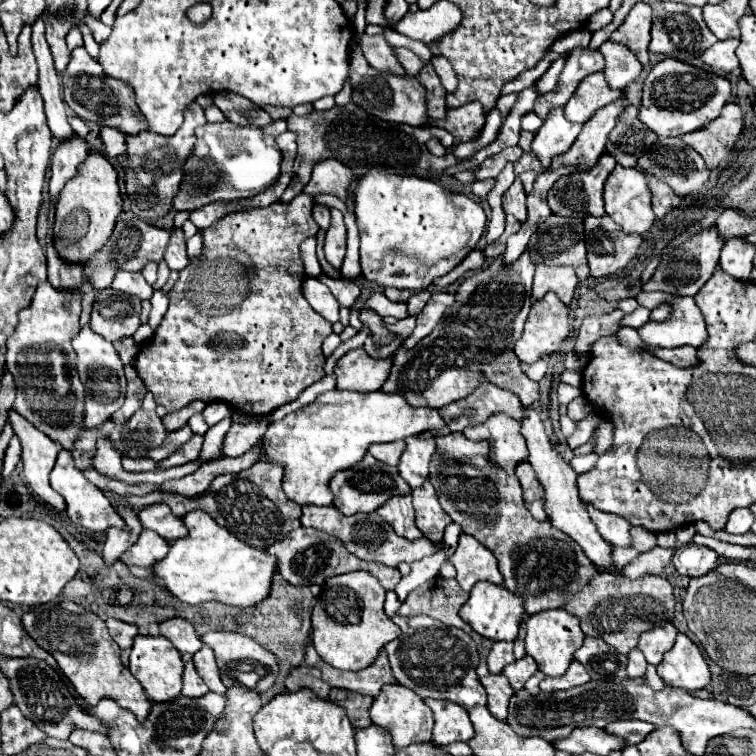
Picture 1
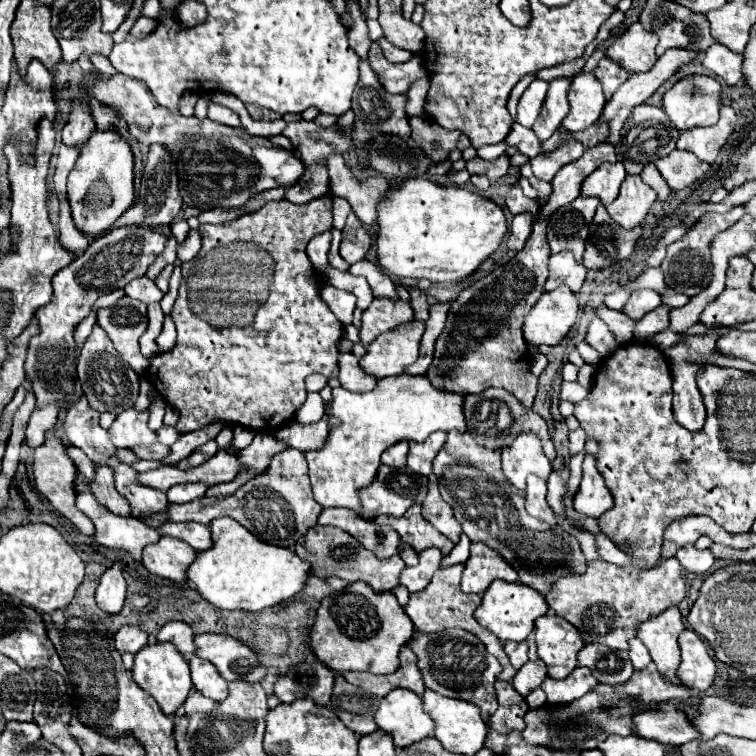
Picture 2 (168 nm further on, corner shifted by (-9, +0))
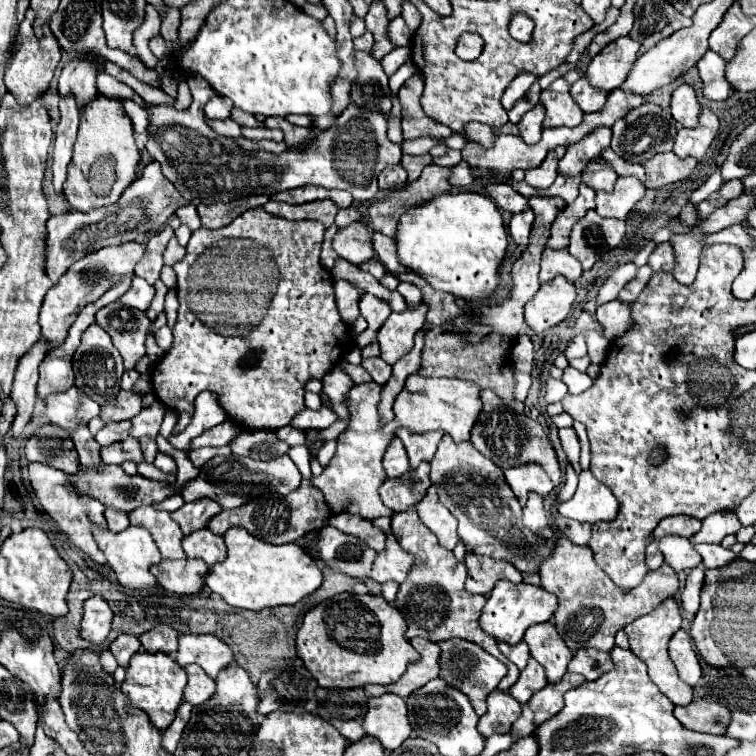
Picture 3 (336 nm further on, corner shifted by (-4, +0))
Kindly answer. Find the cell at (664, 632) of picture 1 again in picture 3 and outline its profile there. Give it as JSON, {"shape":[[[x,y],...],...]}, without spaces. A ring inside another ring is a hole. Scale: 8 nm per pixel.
{"shape":[[[667,598],[663,600],[653,612],[637,618],[635,622],[631,622],[629,626],[625,626],[625,634],[629,638],[629,644],[631,644],[631,652],[643,660],[647,664],[647,672],[649,672],[649,678],[659,686],[659,690],[677,706],[687,706],[691,700],[693,700],[693,688],[689,684],[685,684],[671,658],[669,658],[669,652],[667,652],[667,644],[671,640],[671,636],[681,628],[681,612],[679,612],[679,606],[673,598]]]}

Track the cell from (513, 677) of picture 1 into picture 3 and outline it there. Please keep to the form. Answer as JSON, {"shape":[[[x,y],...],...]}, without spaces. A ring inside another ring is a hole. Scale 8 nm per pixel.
{"shape":[[[529,658],[527,666],[521,670],[521,676],[519,676],[519,680],[511,686],[509,694],[511,694],[517,702],[525,704],[525,702],[531,700],[531,696],[533,696],[535,692],[539,692],[541,688],[545,688],[545,684],[547,684],[547,678],[545,678],[543,666],[541,666],[537,660]]]}

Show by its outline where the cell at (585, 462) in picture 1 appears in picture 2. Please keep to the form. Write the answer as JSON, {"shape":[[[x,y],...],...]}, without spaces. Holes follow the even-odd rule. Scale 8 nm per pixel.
{"shape":[[[588,454],[582,464],[582,482],[574,496],[574,508],[586,516],[600,516],[612,508],[612,494],[604,488],[602,476],[596,468],[596,456]]]}

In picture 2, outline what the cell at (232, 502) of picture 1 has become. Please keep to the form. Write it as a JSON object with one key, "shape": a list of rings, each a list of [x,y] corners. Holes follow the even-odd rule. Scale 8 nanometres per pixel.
{"shape":[[[288,448],[272,458],[268,468],[240,486],[232,496],[224,498],[198,498],[190,504],[176,504],[172,520],[194,520],[208,524],[216,516],[230,516],[238,520],[248,532],[258,536],[266,544],[294,548],[296,542],[316,524],[318,514],[322,512],[320,504],[312,500],[312,490],[308,484],[308,466],[304,464],[304,454],[300,450]]]}

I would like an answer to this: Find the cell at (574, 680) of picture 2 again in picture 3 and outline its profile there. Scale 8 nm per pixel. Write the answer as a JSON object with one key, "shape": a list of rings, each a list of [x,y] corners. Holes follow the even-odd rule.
{"shape":[[[565,674],[561,682],[557,684],[547,684],[543,690],[539,690],[533,700],[529,702],[529,708],[535,714],[535,726],[541,726],[545,720],[553,718],[561,708],[563,708],[563,694],[569,692],[571,688],[577,688],[583,684],[583,676],[579,674]]]}

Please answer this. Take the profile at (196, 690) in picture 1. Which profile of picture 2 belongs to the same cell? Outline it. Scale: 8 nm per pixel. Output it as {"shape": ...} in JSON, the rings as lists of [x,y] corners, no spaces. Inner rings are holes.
{"shape":[[[192,690],[184,702],[184,712],[186,716],[190,716],[190,726],[188,726],[188,736],[194,734],[200,726],[200,720],[208,714],[208,712],[214,712],[218,708],[218,702],[216,700],[210,700],[208,696],[204,696],[202,692],[196,692]]]}

